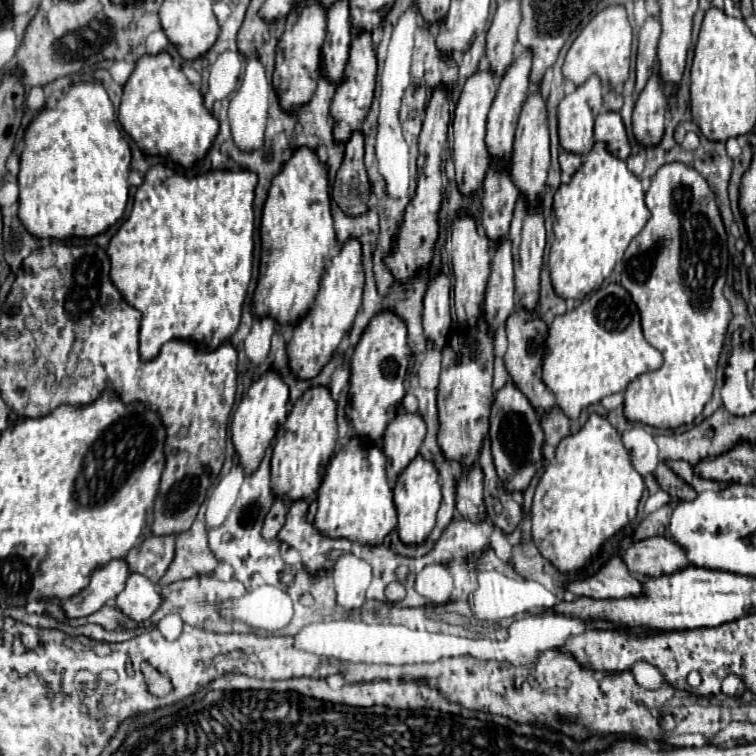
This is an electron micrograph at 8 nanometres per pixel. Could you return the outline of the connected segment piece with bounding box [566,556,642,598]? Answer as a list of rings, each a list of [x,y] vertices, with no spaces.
[[[614,556],[604,562],[596,574],[566,582],[566,590],[576,596],[590,596],[590,598],[626,598],[638,596],[642,586],[640,580],[630,576],[626,564]]]

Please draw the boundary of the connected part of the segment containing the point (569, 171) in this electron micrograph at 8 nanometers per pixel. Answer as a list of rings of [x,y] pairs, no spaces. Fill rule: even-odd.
[[[560,150],[560,166],[562,166],[562,176],[564,176],[564,182],[580,168],[582,164],[582,158],[580,154],[574,154],[574,152],[566,152],[566,150]]]

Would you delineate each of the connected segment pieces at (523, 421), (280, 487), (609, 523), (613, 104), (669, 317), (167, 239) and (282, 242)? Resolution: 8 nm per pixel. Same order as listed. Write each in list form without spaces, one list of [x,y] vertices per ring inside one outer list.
[[[512,380],[506,382],[502,390],[498,390],[496,400],[492,404],[490,414],[490,440],[492,440],[492,456],[496,464],[496,472],[506,490],[524,490],[534,472],[542,462],[542,442],[544,434],[540,428],[540,418],[526,396],[516,388]]]
[[[312,386],[298,398],[298,402],[294,402],[294,408],[282,428],[284,438],[276,440],[272,454],[272,488],[276,496],[288,496],[288,500],[294,502],[308,498],[318,490],[338,438],[336,406],[338,404],[326,386]]]
[[[590,414],[586,424],[578,432],[560,440],[560,444],[556,446],[554,460],[548,462],[536,486],[534,504],[532,504],[534,544],[538,546],[540,554],[546,560],[550,560],[560,572],[580,570],[586,562],[596,558],[600,546],[610,536],[614,536],[618,530],[622,530],[626,524],[634,520],[642,492],[644,492],[642,476],[634,470],[618,430],[604,416]]]
[[[610,90],[604,94],[604,108],[618,112],[622,108],[622,96],[616,90]]]
[[[670,162],[664,164],[652,178],[646,192],[646,206],[650,210],[650,220],[642,232],[630,242],[624,260],[624,272],[620,284],[630,292],[642,318],[642,330],[646,340],[662,352],[664,364],[654,372],[646,372],[634,378],[624,396],[624,414],[630,422],[642,422],[656,428],[678,428],[682,424],[692,424],[696,416],[702,414],[704,404],[712,398],[718,356],[722,350],[724,334],[732,318],[730,304],[722,290],[726,284],[728,248],[726,230],[722,224],[720,208],[714,192],[694,168]]]
[[[156,164],[146,172],[144,184],[136,190],[134,208],[132,208],[130,218],[120,226],[120,230],[112,236],[112,240],[108,244],[108,256],[112,262],[110,278],[116,284],[116,288],[122,292],[126,302],[142,312],[142,324],[140,324],[140,356],[142,356],[142,360],[154,358],[158,354],[160,346],[166,344],[168,340],[174,340],[174,338],[196,340],[196,342],[202,342],[204,348],[214,350],[222,342],[228,342],[230,336],[236,332],[236,328],[240,324],[242,304],[244,304],[246,290],[248,290],[250,276],[252,276],[252,248],[254,248],[254,242],[252,242],[252,234],[254,234],[252,202],[254,202],[256,184],[258,184],[258,176],[254,176],[254,172],[250,172],[250,170],[210,170],[206,174],[196,174],[196,176],[174,176],[172,168],[168,168],[166,164]]]
[[[306,146],[296,148],[278,176],[274,176],[262,212],[260,238],[262,256],[252,306],[254,314],[272,316],[278,324],[298,322],[314,302],[330,244],[336,240],[334,220],[330,214],[328,168],[318,160],[314,150]]]

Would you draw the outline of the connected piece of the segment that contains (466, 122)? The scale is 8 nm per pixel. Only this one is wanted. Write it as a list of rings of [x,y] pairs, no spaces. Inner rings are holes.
[[[476,70],[464,84],[454,110],[454,162],[456,162],[456,182],[462,194],[476,192],[484,180],[486,168],[492,160],[486,146],[486,116],[496,94],[496,74],[492,70]]]

